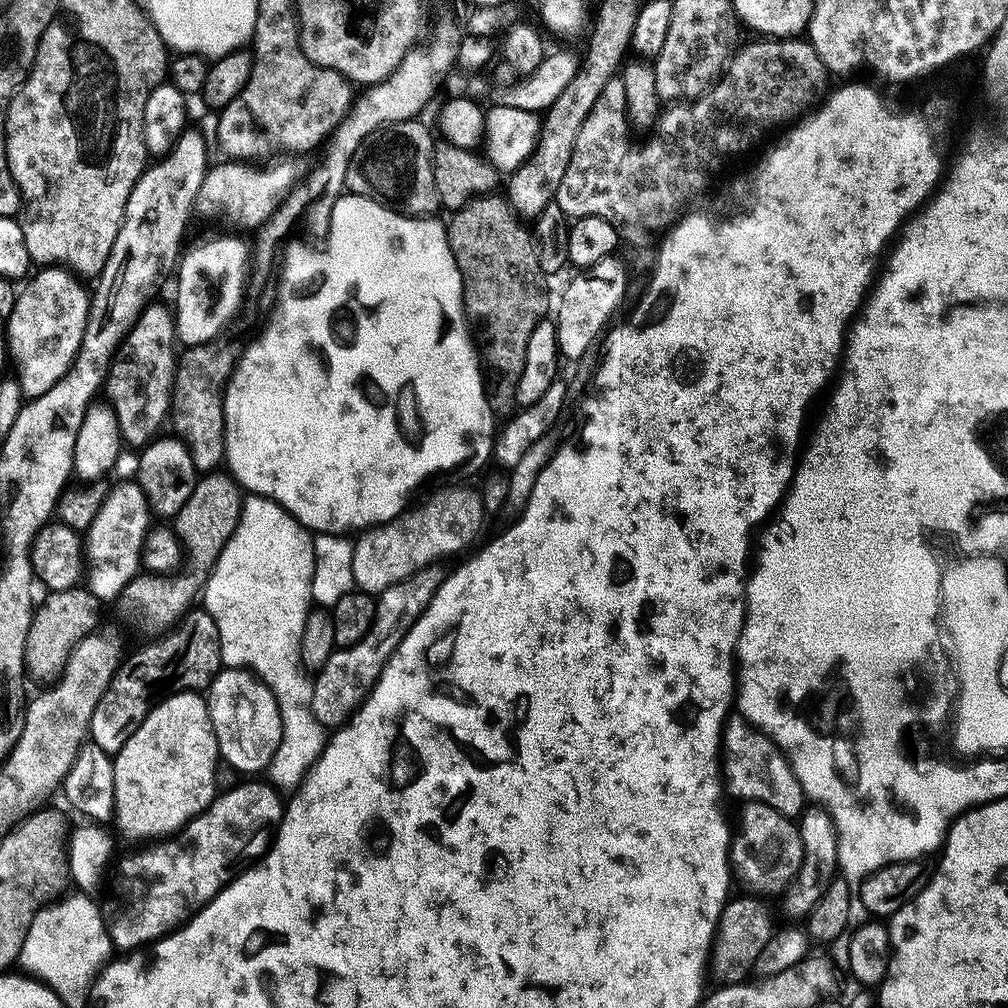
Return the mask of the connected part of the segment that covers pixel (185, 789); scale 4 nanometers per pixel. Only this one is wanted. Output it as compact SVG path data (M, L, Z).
M173 691L168 695L153 704L142 726L138 726L134 734L130 734L126 746L115 753L112 762L115 819L120 820L130 839L140 840L136 842L152 842L157 838L171 837L185 824L189 824L198 813L205 812L218 794L216 769L220 760L220 747L216 741L214 726L210 722L207 699L200 692Z

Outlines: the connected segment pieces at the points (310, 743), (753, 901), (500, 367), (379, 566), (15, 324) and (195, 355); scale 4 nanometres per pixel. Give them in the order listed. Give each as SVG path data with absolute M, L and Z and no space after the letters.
M244 496L240 521L230 534L222 554L213 564L202 589L203 611L214 618L220 639L220 663L224 668L246 668L260 677L276 696L284 723L284 737L266 769L271 783L282 790L295 790L322 754L326 743L326 729L311 712L313 681L300 661L300 643L304 627L313 607L312 575L314 574L313 533L299 524L278 502L265 496Z
M756 894L746 895L733 895L720 911L720 920L716 924L716 938L712 941L710 953L710 972L720 979L721 985L739 984L753 975L758 954L762 954L774 931L772 912L763 904L764 900Z
M496 195L473 196L467 204L451 213L452 221L447 221L446 231L450 250L464 279L464 311L470 317L471 327L480 328L480 333L477 331L474 336L475 343L479 345L478 355L489 373L496 372L490 376L488 404L493 413L508 414L517 407L516 387L522 374L522 366L526 366L526 342L530 342L534 326L538 326L538 322L549 315L548 288L544 285L546 277L542 266L538 266L538 250L533 229L524 225L527 223L512 208L511 201L503 195Z
M448 488L445 492L436 492L425 504L409 507L400 516L395 516L390 522L377 524L359 533L358 539L353 543L354 550L354 582L361 592L379 594L385 592L403 580L409 580L416 572L423 568L433 567L443 556L452 556L460 552L480 532L484 524L486 513L480 501L479 491L471 492L468 488Z
M44 266L37 272L40 273L29 282L28 289L17 295L14 310L6 317L8 346L17 360L14 376L28 398L46 394L72 369L82 346L90 303L89 289L84 289L67 267Z
M217 338L206 344L194 344L185 347L176 361L176 382L172 388L172 410L170 424L173 424L175 435L184 441L190 450L197 473L207 474L217 471L225 463L224 459L224 395L225 389L240 360L242 344L236 340Z

